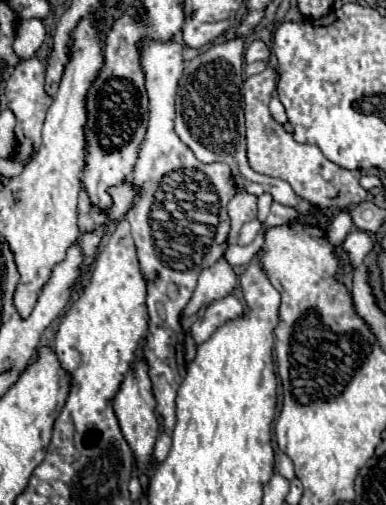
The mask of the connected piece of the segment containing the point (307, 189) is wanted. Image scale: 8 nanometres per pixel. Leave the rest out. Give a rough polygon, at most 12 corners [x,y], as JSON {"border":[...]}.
{"border":[[277,72],[249,76],[249,166],[321,210],[367,198],[361,172],[299,144],[269,114]]}

